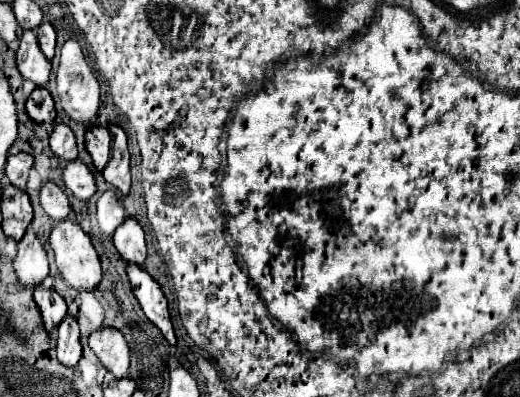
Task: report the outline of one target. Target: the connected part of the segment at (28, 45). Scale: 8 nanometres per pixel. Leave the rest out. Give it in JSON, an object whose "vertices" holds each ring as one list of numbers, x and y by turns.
{"vertices":[[35,31,21,33,19,51,17,51,17,67,23,79,33,81,37,87,47,87,49,73,51,73,51,61,41,53]]}

